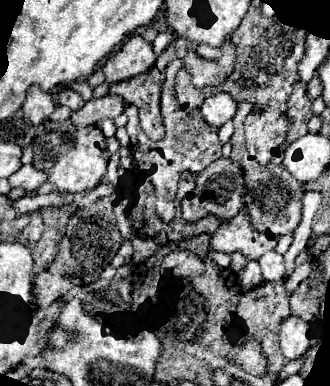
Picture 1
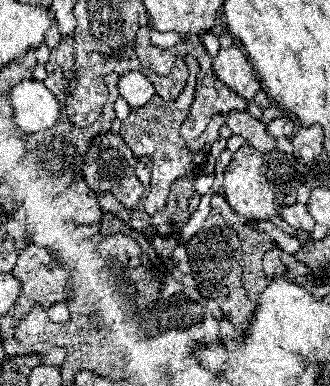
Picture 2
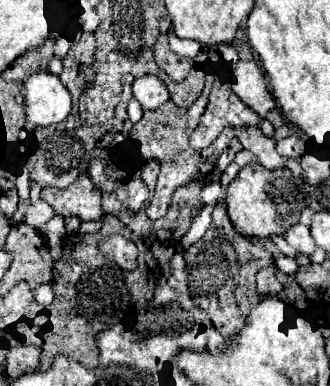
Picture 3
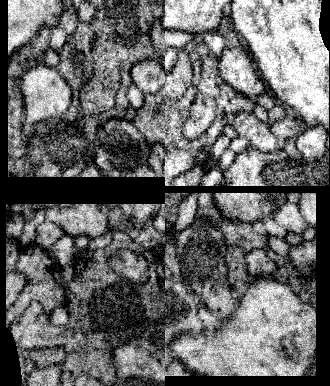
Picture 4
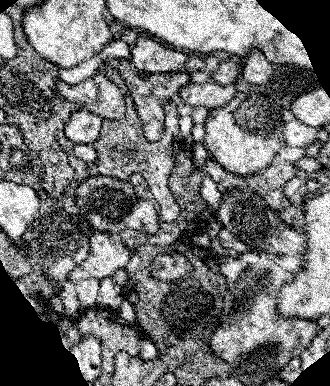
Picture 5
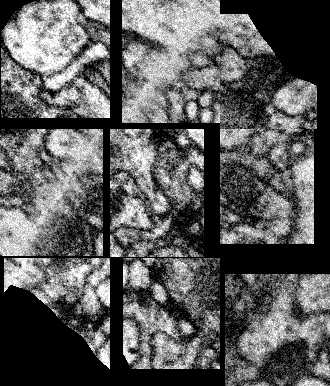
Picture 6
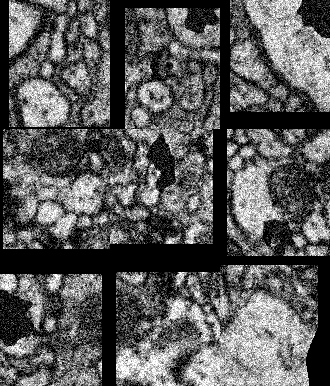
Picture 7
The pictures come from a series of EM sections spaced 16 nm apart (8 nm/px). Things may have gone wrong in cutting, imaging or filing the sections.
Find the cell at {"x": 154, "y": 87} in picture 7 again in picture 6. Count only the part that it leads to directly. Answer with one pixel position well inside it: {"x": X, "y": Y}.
{"x": 66, "y": 141}

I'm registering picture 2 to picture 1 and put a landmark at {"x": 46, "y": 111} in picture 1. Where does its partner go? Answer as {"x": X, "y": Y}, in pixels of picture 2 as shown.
{"x": 299, "y": 146}

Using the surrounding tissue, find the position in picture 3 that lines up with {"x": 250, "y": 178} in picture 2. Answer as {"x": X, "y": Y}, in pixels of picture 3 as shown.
{"x": 254, "y": 193}

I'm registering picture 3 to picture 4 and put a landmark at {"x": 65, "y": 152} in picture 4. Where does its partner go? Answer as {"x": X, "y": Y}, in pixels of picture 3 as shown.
{"x": 59, "y": 159}

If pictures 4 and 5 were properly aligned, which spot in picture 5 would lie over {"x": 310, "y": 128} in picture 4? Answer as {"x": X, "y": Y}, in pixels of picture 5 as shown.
{"x": 246, "y": 58}

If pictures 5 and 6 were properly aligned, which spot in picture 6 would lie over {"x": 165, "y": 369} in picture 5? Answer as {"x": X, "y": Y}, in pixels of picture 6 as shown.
{"x": 204, "y": 345}

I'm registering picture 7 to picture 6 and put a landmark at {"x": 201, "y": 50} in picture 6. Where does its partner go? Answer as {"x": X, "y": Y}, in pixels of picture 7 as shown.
{"x": 282, "y": 101}

